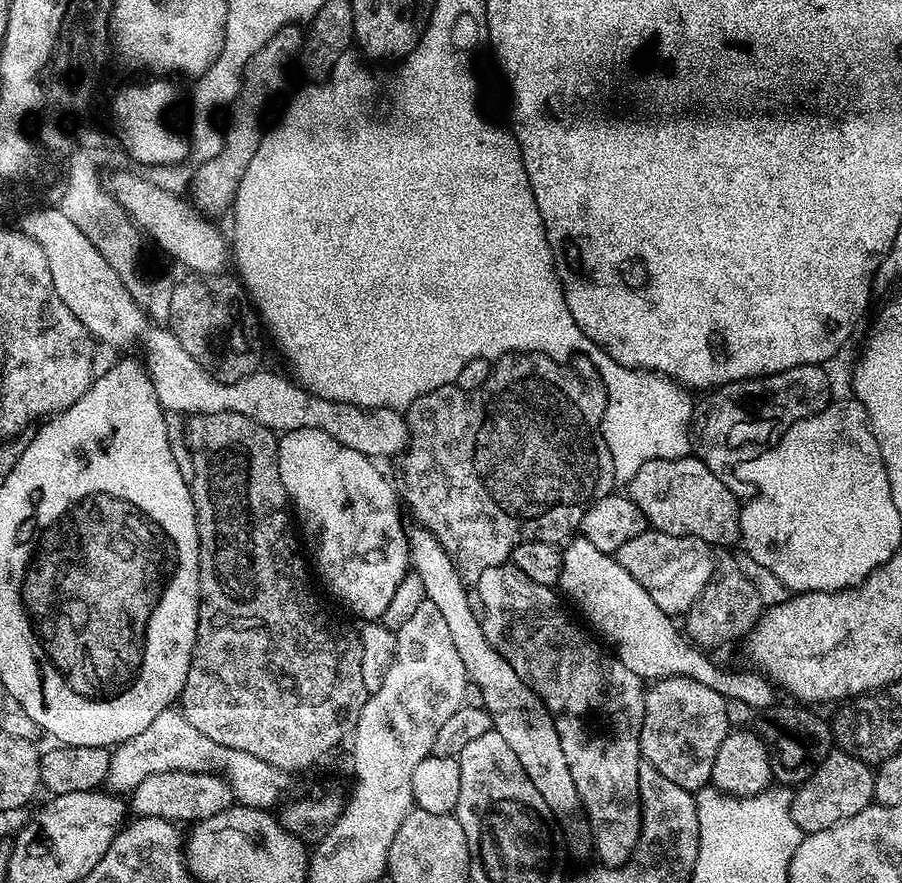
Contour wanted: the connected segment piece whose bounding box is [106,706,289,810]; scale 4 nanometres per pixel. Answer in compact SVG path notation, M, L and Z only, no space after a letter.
M169 706L158 714L158 718L142 734L115 745L106 784L113 793L128 794L133 788L146 782L146 778L171 772L219 774L228 781L228 787L243 807L261 810L271 809L271 804L279 798L280 791L287 786L289 780L285 773L262 762L260 758L254 758L254 754L230 750L230 746L222 746L206 738L206 734L198 734L198 730L194 730L194 726L186 722L183 712Z

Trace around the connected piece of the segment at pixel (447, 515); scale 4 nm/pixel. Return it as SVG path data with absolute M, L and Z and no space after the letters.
M508 352L493 363L490 378L486 378L486 382L482 382L478 390L462 390L455 384L447 384L438 390L430 390L430 394L422 394L422 398L415 400L406 410L408 446L402 456L404 465L400 468L404 475L403 503L407 507L409 504L413 514L420 519L417 520L419 527L425 528L430 534L434 534L434 538L438 538L465 585L475 586L482 574L486 574L486 570L501 567L520 543L540 540L542 543L559 545L567 541L573 535L571 532L575 533L579 529L585 506L604 496L613 495L615 488L612 487L617 487L614 458L610 458L610 450L600 433L600 423L604 420L604 411L608 405L608 392L595 368L588 366L585 367L585 372L579 372L570 365L571 363L555 360L552 356L543 356L540 352Z

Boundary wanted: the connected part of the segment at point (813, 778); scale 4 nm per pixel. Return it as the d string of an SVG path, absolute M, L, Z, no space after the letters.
M832 750L817 764L820 765L809 771L807 780L792 792L792 817L804 834L830 830L838 822L846 822L846 818L854 818L854 814L866 810L874 800L873 769L857 756Z

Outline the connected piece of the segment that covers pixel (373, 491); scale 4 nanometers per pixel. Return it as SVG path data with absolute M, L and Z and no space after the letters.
M306 428L306 429L296 429L293 432L285 432L283 435L279 437L278 443L276 445L276 453L278 454L278 470L282 474L282 482L286 486L286 490L288 491L288 498L291 504L291 507L294 509L295 515L298 517L299 527L302 529L304 527L304 532L306 535L312 539L312 544L316 547L316 568L320 571L320 576L324 579L324 584L329 588L330 591L333 592L334 595L337 596L338 599L341 600L342 603L345 604L346 607L349 608L350 611L353 612L356 616L361 616L361 621L364 622L376 622L383 617L384 611L386 610L386 606L390 606L390 602L394 599L394 594L398 590L398 582L402 582L402 578L406 573L410 570L410 557L408 555L408 532L406 531L406 527L404 528L404 524L400 521L400 508L402 509L401 501L398 499L398 492L392 489L392 484L387 480L386 477L383 476L382 473L379 472L378 469L375 468L373 461L369 459L369 457L364 456L362 453L359 453L358 450L352 450L351 448L344 446L342 443L338 442L337 439L332 438L330 434L326 434L323 430L314 428Z

